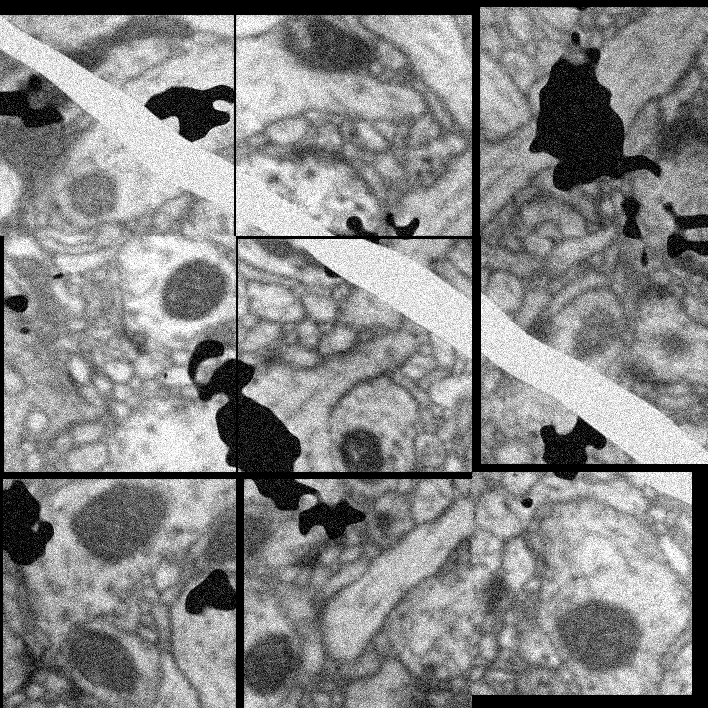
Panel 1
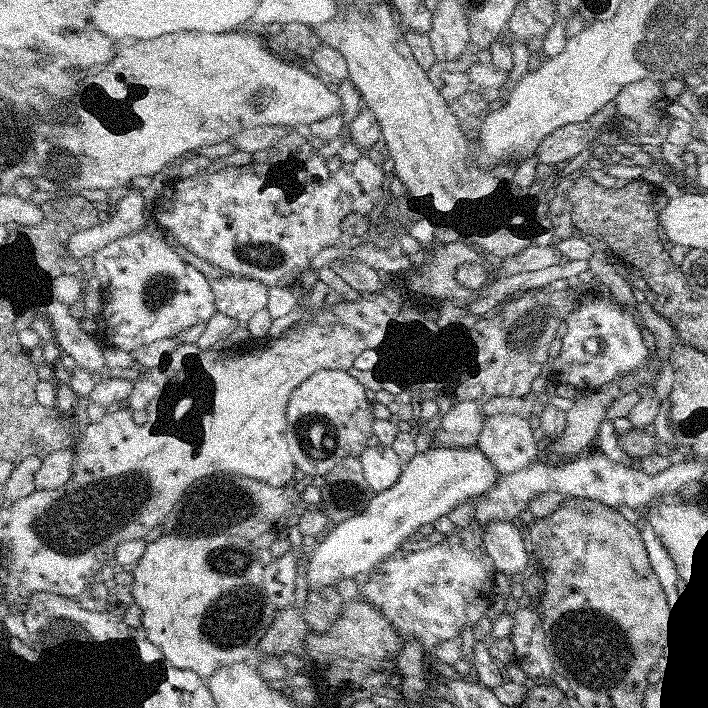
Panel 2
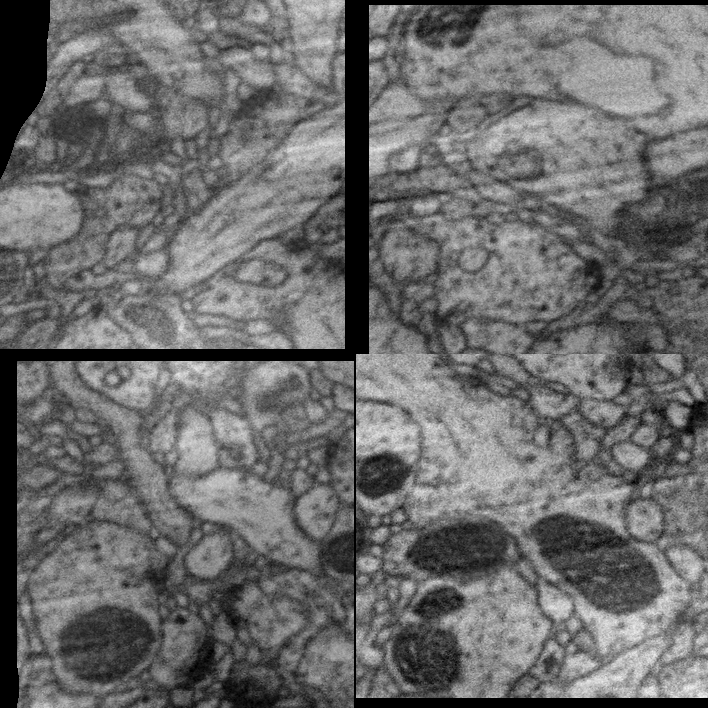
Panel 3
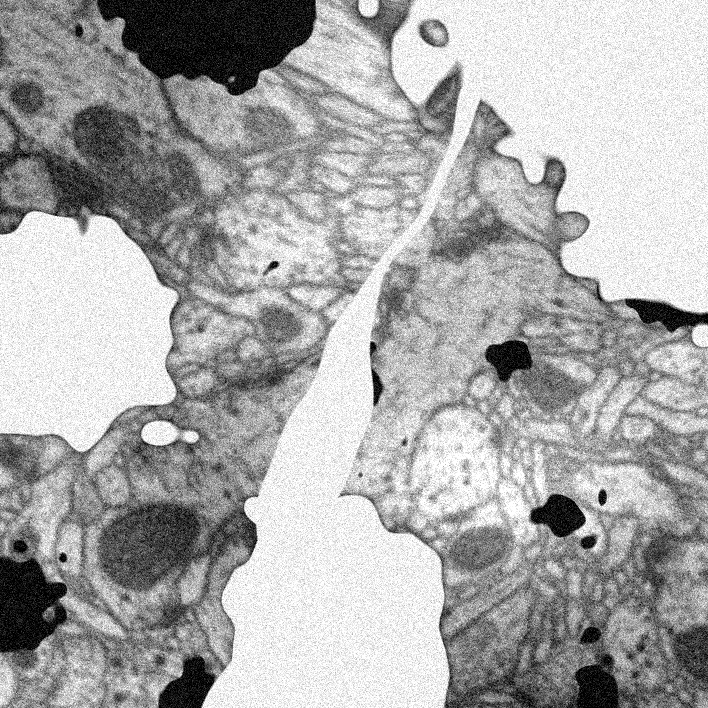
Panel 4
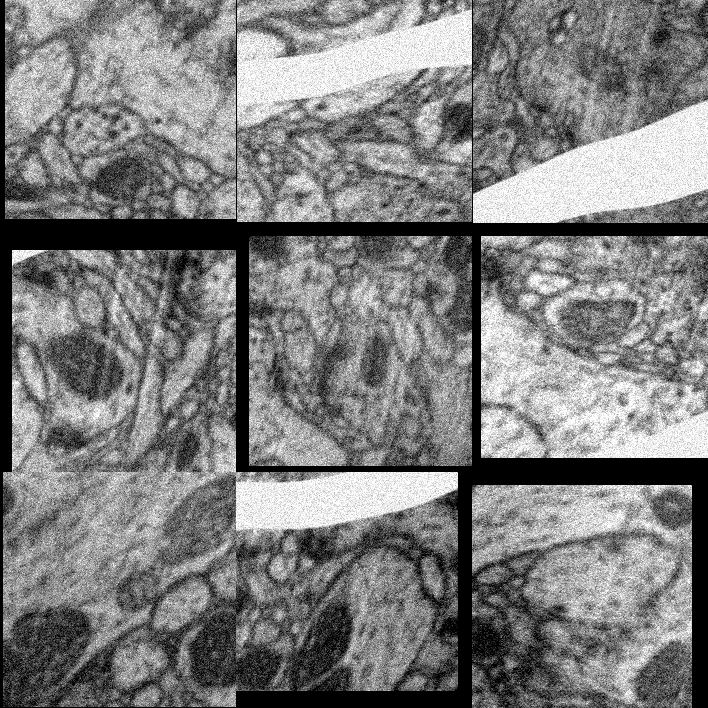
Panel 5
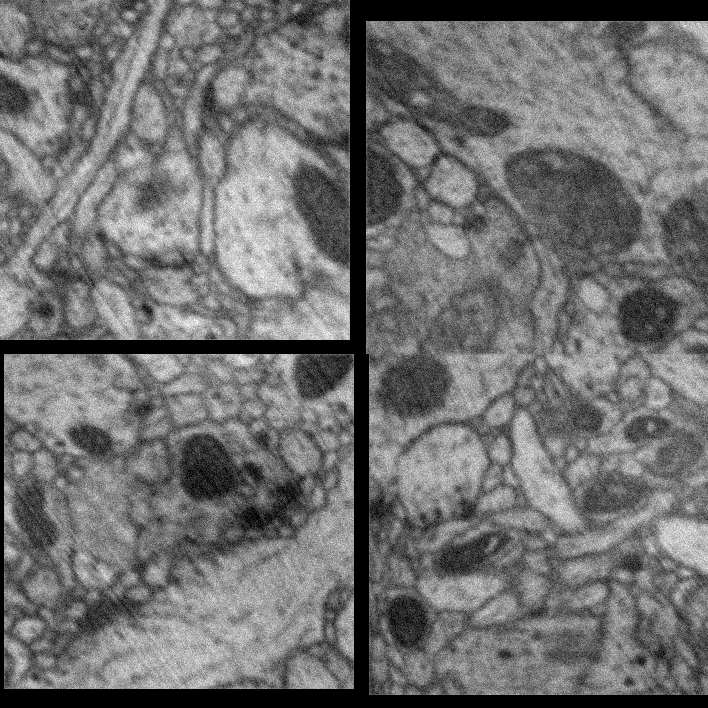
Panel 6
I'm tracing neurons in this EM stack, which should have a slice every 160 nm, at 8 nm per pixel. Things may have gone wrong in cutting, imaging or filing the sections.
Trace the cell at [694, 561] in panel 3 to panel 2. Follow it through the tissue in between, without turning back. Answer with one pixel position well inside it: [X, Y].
[20, 485]

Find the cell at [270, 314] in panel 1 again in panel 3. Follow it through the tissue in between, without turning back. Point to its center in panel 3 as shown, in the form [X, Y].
[507, 343]

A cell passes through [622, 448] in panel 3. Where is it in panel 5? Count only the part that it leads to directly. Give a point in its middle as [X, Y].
[117, 315]

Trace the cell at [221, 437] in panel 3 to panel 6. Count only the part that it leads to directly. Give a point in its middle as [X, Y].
[632, 375]

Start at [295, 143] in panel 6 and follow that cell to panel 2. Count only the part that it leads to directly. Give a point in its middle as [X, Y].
[199, 600]

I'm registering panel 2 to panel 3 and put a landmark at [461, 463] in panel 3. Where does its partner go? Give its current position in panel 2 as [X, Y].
[249, 416]

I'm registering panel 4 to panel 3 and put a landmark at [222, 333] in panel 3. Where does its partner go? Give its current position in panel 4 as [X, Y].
[571, 337]

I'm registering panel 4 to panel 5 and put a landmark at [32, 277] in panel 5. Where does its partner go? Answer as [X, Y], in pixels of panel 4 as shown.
[162, 453]

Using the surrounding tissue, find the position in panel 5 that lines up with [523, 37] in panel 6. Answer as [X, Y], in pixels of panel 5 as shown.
[86, 483]

